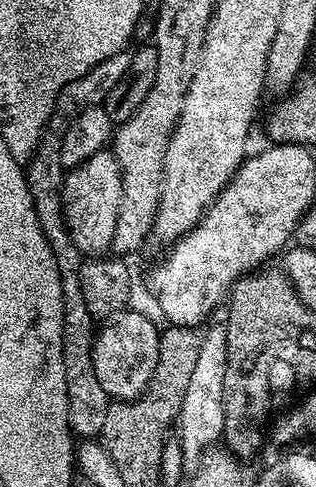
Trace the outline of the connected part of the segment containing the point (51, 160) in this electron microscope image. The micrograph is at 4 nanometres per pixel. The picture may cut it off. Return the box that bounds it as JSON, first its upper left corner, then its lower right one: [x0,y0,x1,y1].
[24,52,129,440]

